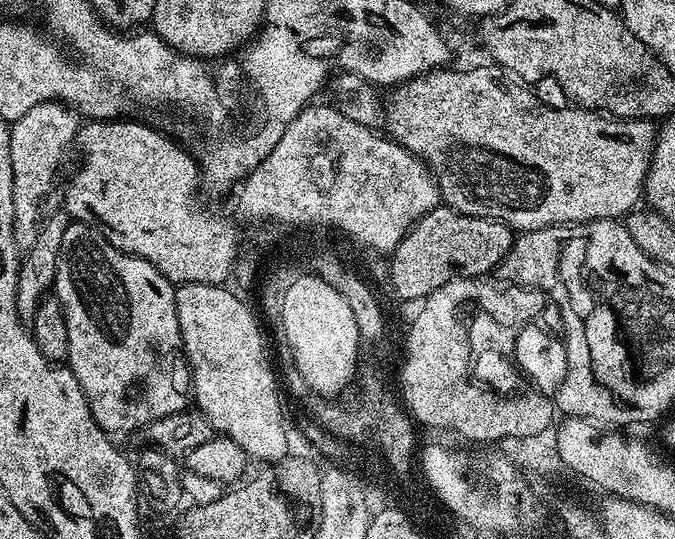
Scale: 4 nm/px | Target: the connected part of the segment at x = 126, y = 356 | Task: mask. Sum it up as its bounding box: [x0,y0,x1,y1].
[54,222,189,434]

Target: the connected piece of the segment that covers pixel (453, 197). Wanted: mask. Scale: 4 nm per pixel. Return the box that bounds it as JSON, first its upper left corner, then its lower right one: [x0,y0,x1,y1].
[382,62,657,233]

